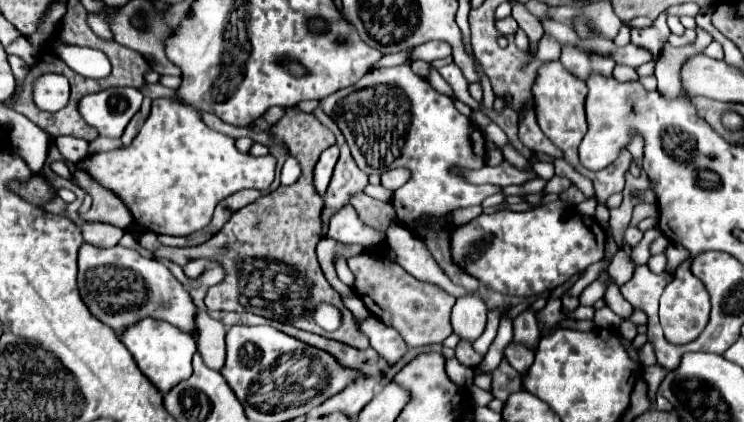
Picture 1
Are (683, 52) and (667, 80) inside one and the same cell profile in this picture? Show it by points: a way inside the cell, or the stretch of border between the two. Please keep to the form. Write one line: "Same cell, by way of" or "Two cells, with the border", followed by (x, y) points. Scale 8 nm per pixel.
Same cell, by way of (673, 66)

